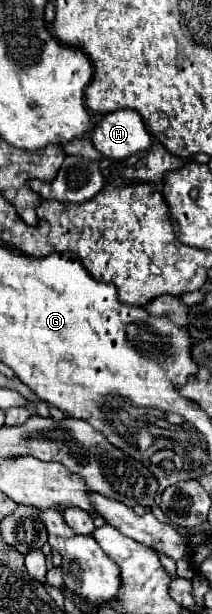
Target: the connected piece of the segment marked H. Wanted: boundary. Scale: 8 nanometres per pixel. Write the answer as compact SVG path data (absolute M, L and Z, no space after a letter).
M115 110L101 116L91 130L91 142L101 154L115 160L131 154L143 156L153 144L135 110Z

